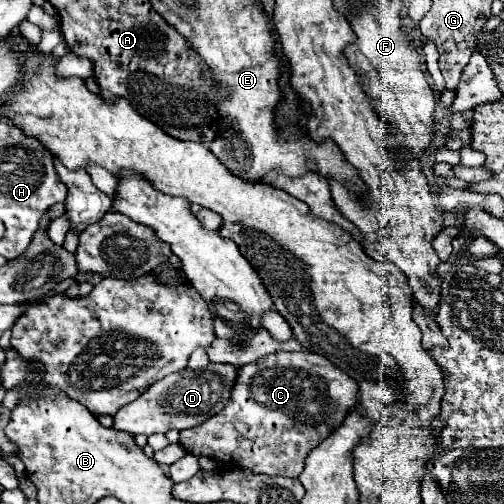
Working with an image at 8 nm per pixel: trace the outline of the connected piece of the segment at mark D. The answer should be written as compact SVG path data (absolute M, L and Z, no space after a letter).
M210 364L206 370L190 370L184 368L176 374L166 376L164 380L150 386L144 394L140 394L132 404L126 404L116 412L114 428L128 434L156 434L168 432L172 428L186 430L202 424L206 418L218 414L230 398L232 386L236 382L236 366L230 364Z

